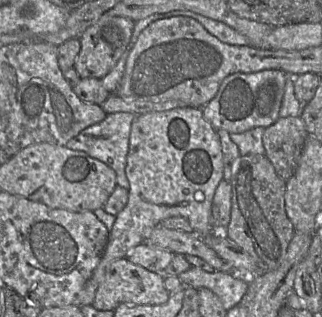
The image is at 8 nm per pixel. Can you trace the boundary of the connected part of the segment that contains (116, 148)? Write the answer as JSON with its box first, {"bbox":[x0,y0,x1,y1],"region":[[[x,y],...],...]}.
{"bbox":[65,113,134,191],"region":[[[131,113],[107,114],[102,122],[87,127],[65,146],[106,164],[115,172],[117,185],[128,191],[125,166],[134,119]]]}

